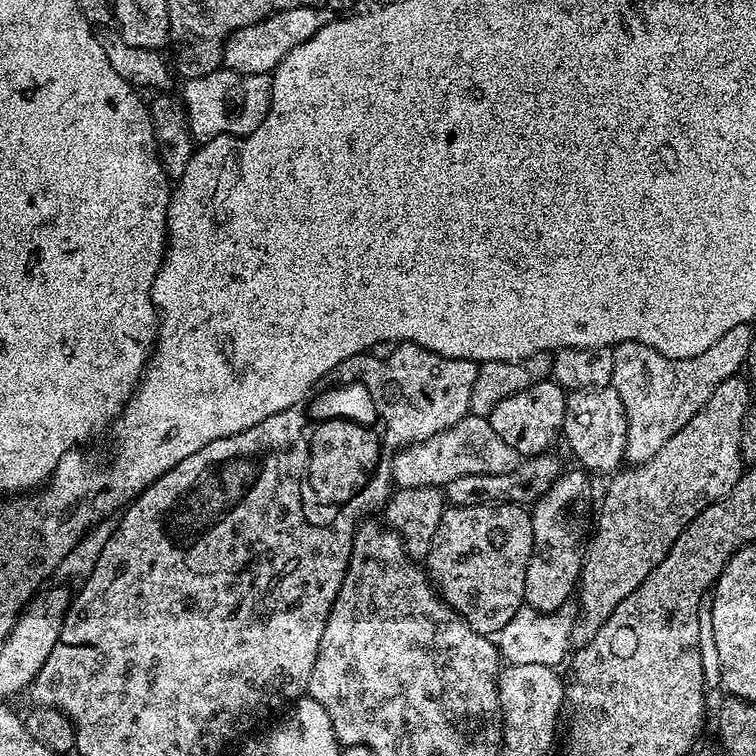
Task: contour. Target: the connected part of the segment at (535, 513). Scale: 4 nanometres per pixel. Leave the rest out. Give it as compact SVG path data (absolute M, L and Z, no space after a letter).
M584 470L576 472L561 471L560 477L546 490L546 494L540 497L535 504L531 505L530 515L532 518L532 533L534 534L534 546L532 547L532 557L526 566L526 590L524 599L526 604L536 609L537 612L552 613L565 607L564 603L568 595L573 595L577 589L582 567L582 545L585 543L584 527L589 527L588 503L592 496L588 493L589 473Z

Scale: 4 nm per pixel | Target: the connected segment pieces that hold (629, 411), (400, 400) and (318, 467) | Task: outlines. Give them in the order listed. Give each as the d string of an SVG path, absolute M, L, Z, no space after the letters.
M746 324L734 326L734 330L726 330L724 337L714 346L710 346L710 350L702 350L702 354L685 360L666 358L658 354L658 350L642 342L622 342L612 348L614 374L610 387L618 394L618 398L622 398L622 406L626 410L628 425L626 426L624 460L629 465L644 464L654 454L658 454L658 450L662 450L662 446L666 446L666 442L670 442L670 438L674 438L674 434L678 434L678 430L682 430L682 426L686 426L686 422L690 422L690 418L694 418L694 414L702 410L702 406L708 401L712 391L721 382L737 375L745 367L748 351L754 342L752 330Z
M400 342L390 358L374 358L370 354L346 358L338 369L339 376L341 385L360 381L370 390L389 445L407 446L434 438L434 434L469 415L470 393L474 390L474 378L478 378L478 364L474 360L455 360L417 344Z
M336 418L323 420L309 435L308 464L305 481L309 493L314 494L323 507L336 500L344 500L362 482L364 470L374 462L376 444L370 436L371 427Z

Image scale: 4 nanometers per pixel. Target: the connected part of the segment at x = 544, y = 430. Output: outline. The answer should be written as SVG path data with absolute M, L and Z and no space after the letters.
M549 378L526 390L518 390L518 394L510 394L510 398L498 402L486 418L490 426L494 426L498 438L502 438L506 446L514 446L521 458L538 456L549 451L553 447L551 444L563 433L567 401L565 389Z

